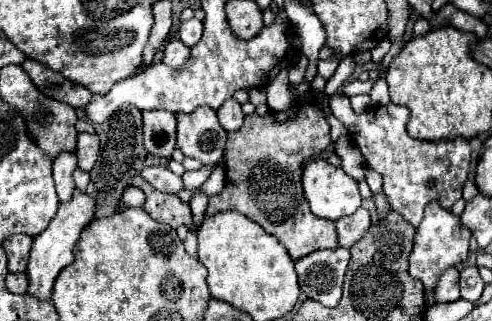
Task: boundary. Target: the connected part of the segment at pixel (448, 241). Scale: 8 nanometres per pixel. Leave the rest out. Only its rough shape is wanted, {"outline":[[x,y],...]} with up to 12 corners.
{"outline":[[438,201],[414,237],[410,273],[436,287],[468,257],[470,231]]}

